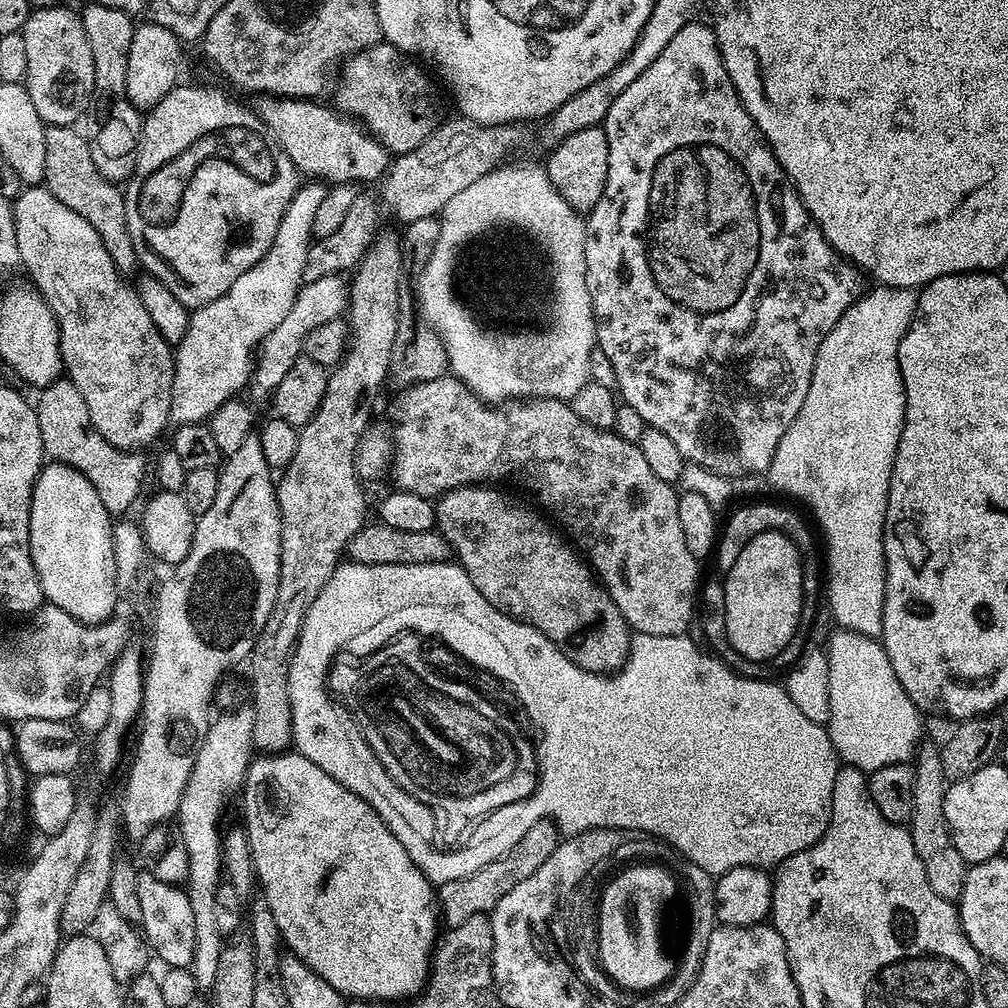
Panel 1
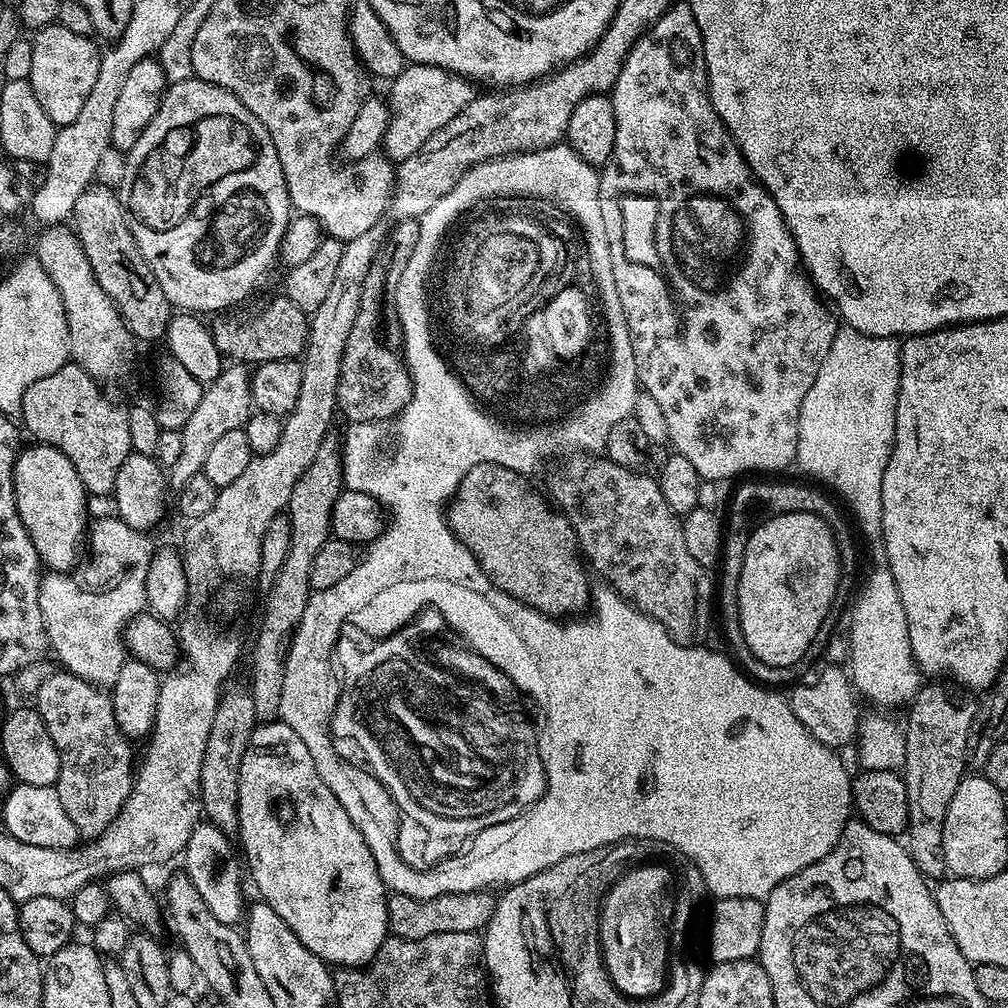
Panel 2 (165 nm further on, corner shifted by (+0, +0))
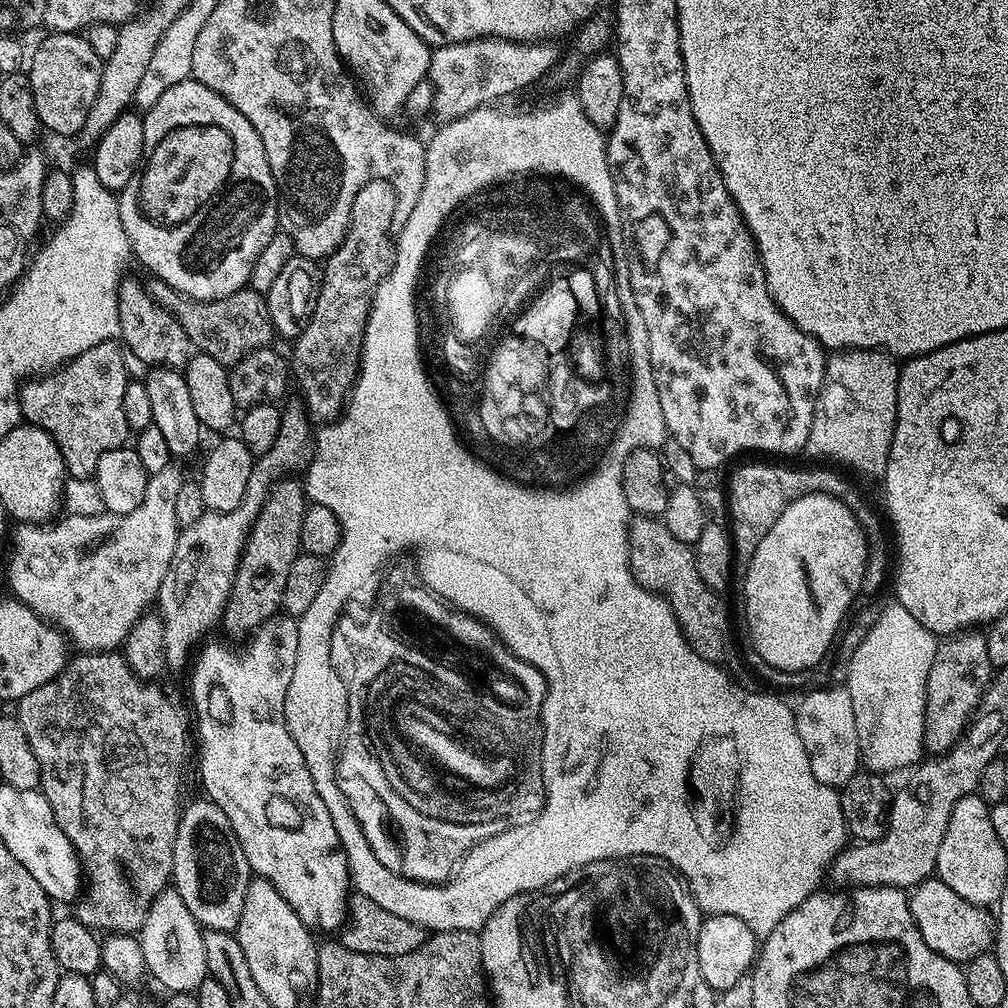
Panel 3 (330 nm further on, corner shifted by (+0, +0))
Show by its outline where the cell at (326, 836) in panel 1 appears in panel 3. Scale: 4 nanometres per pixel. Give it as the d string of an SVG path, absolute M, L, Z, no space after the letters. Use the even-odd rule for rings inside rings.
M277 614L272 619L264 621L243 646L232 646L236 648L227 648L224 644L207 644L205 643L195 653L194 659L191 661L192 681L188 684L189 690L192 691L192 708L196 711L196 732L200 735L200 780L204 783L203 795L207 799L213 800L222 810L222 814L226 814L226 818L230 818L230 826L246 854L253 873L261 880L270 881L278 890L278 894L282 894L282 898L286 898L286 902L290 902L290 910L294 910L294 914L298 914L298 918L302 918L302 922L309 930L315 930L317 933L319 933L318 931L333 931L332 933L335 933L344 927L348 911L350 873L346 854L340 848L338 830L334 830L330 810L326 810L326 802L322 802L321 785L314 780L312 770L306 766L304 752L298 750L298 742L290 734L284 717L286 690L290 690L290 677L294 674L294 661L298 659L298 626L296 620L287 614Z

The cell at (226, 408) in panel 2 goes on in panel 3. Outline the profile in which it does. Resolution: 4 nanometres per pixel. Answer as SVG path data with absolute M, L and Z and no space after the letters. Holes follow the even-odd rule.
M169 466L161 472L151 473L148 478L148 493L142 502L142 506L138 506L138 510L130 510L130 514L122 514L121 516L101 514L92 517L68 514L64 516L65 520L56 518L51 522L42 524L17 523L10 532L12 549L8 552L8 584L12 587L9 588L11 595L24 603L27 608L33 608L45 620L55 624L75 647L76 644L80 647L77 649L84 652L110 652L119 649L123 645L124 639L130 634L130 630L136 625L136 619L149 611L148 603L151 605L155 601L162 586L162 578L170 566L170 558L174 558L174 546L178 535L178 525L174 518L174 502L178 495L178 489L184 485L185 479L185 473L180 473L176 466Z

